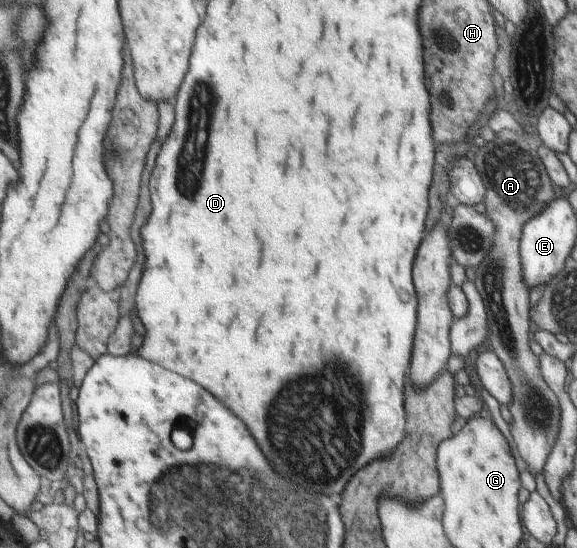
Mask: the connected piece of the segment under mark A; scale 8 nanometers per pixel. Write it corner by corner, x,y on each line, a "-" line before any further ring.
507,129
495,131
492,141
486,141
476,149
474,167
485,187
481,203
494,231
486,255
476,264
473,282
487,317
486,346
496,352
511,382
511,402
507,405
512,417
509,431
525,470
535,476
543,471
547,455
556,441
560,414
557,397
542,379
539,359
528,348
531,336
528,330
528,290
521,272
519,239
524,222
555,198
553,183
537,156
536,147

